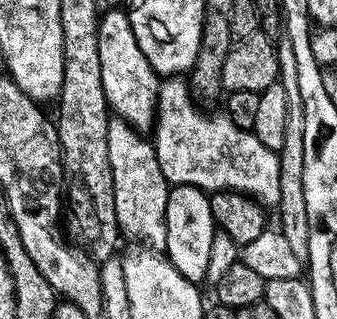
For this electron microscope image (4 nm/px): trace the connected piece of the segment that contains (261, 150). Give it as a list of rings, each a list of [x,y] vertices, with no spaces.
[[[180,78],[165,79],[160,85],[160,93],[157,98],[154,143],[158,166],[169,185],[189,184],[195,188],[202,188],[209,194],[239,192],[255,200],[265,209],[275,209],[279,205],[282,194],[279,155],[266,146],[262,146],[262,142],[258,142],[255,132],[234,126],[234,122],[228,115],[207,116],[199,108],[201,105],[194,99],[191,87],[185,81],[183,84],[182,81],[183,79]]]

